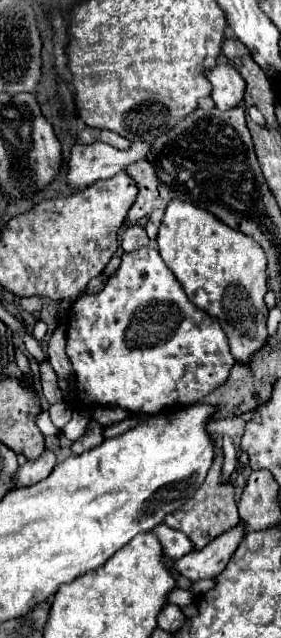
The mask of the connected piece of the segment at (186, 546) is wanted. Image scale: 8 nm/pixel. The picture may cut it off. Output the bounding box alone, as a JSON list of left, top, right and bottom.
[151,525,193,559]

